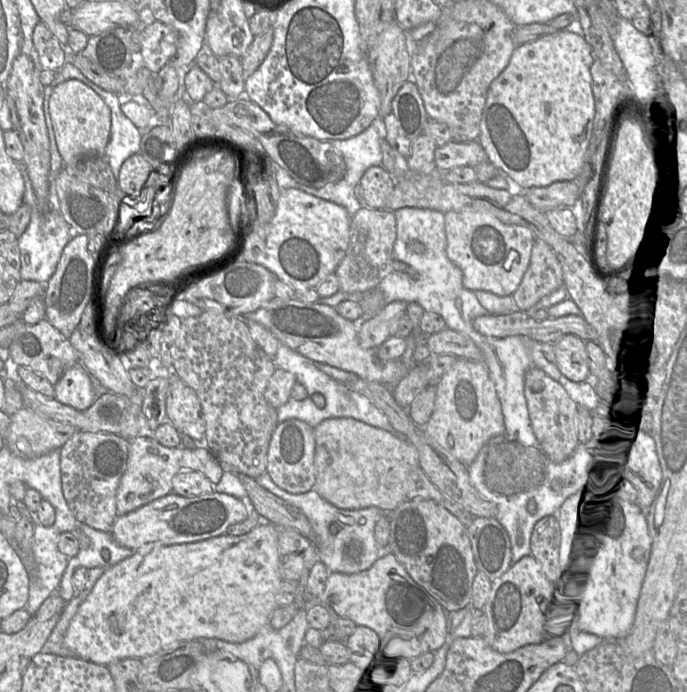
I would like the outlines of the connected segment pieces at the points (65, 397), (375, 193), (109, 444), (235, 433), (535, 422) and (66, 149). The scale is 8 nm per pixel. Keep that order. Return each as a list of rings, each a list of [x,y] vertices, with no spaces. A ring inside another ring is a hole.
[[[80,362],[69,368],[54,385],[54,398],[80,411],[88,409],[96,397],[93,379]]]
[[[383,166],[368,168],[360,179],[363,197],[368,208],[381,209],[394,191],[396,179]]]
[[[77,431],[60,449],[64,498],[75,518],[96,530],[112,531],[118,517],[116,493],[127,469],[129,440],[108,432]]]
[[[203,311],[199,316],[183,319],[172,347],[171,372],[196,393],[206,424],[203,444],[214,454],[224,469],[257,478],[267,465],[267,452],[278,420],[277,411],[265,400],[269,379],[276,370],[273,359],[252,339],[244,317]]]
[[[530,367],[524,380],[524,395],[533,433],[550,460],[556,463],[569,458],[579,445],[577,430],[578,404],[564,387],[541,368]]]
[[[77,79],[64,80],[49,99],[56,144],[64,165],[74,165],[87,156],[104,156],[111,129],[111,112],[102,97]]]

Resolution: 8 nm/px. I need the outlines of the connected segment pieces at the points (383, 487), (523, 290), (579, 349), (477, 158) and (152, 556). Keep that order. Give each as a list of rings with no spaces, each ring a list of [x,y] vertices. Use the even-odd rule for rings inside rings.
[[[346,417],[325,419],[313,430],[316,481],[312,489],[327,502],[349,510],[374,506],[386,513],[393,511],[407,499],[407,477],[413,468],[419,466],[418,451],[407,439],[400,439],[386,430]]]
[[[535,239],[528,268],[518,288],[511,296],[515,300],[520,311],[529,311],[540,299],[554,292],[561,286],[565,286],[563,271],[556,253],[546,242]]]
[[[566,334],[554,343],[555,365],[559,371],[574,382],[590,378],[586,341],[574,334]]]
[[[451,141],[435,150],[434,162],[436,169],[445,173],[458,166],[476,168],[487,161],[487,155],[479,141]]]
[[[272,523],[258,524],[251,531],[240,536],[227,533],[202,541],[172,544],[138,550],[130,557],[107,568],[95,583],[87,598],[79,606],[64,636],[64,646],[73,655],[83,660],[100,665],[108,665],[123,658],[144,658],[165,649],[176,647],[181,642],[204,638],[216,638],[232,643],[245,642],[258,634],[269,624],[274,611],[278,608],[278,592],[283,579],[280,574],[280,550],[278,544],[278,528]]]

